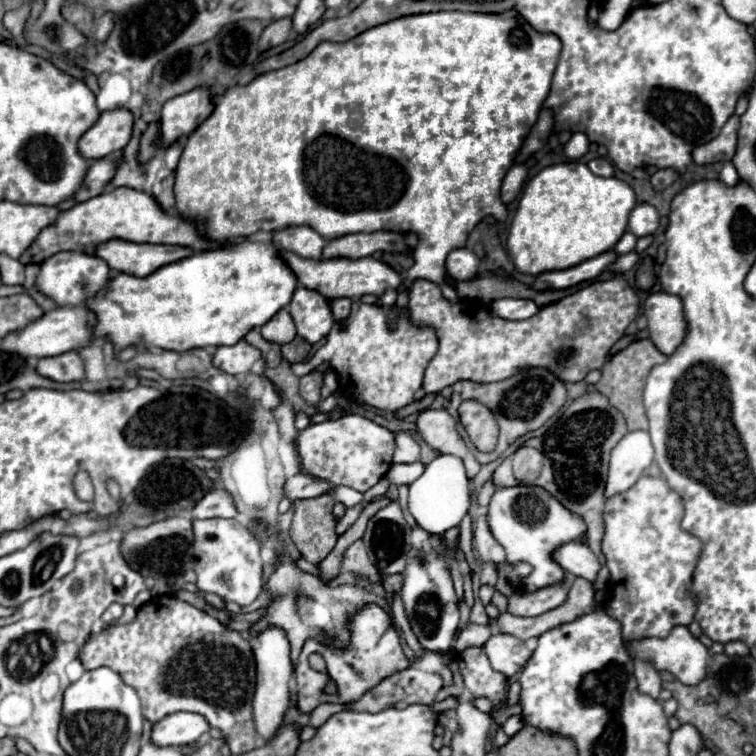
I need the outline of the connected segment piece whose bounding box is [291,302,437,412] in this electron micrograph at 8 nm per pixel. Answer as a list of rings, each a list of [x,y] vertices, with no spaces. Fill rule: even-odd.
[[[353,304],[351,314],[343,324],[335,324],[327,336],[325,346],[321,346],[311,360],[293,364],[297,376],[305,376],[315,370],[319,364],[329,362],[339,376],[339,390],[351,396],[359,404],[369,404],[379,410],[395,412],[409,402],[422,386],[423,370],[437,352],[437,336],[431,328],[415,328],[407,318],[405,310],[399,314],[395,308],[385,312],[381,306],[373,304]],[[397,316],[397,328],[389,330],[387,320]]]

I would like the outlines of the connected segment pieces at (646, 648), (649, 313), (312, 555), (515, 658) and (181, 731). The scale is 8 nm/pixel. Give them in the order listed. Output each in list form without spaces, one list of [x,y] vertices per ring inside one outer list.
[[[679,626],[679,628],[673,628],[671,634],[665,638],[665,640],[659,640],[659,638],[647,638],[647,640],[641,640],[641,642],[635,642],[631,644],[631,654],[633,656],[639,656],[643,660],[649,660],[655,664],[657,670],[667,670],[671,672],[679,682],[687,684],[687,686],[695,686],[695,684],[701,684],[707,676],[707,666],[709,666],[709,650],[699,642],[699,638],[695,638],[687,626]]]
[[[667,292],[651,294],[645,300],[645,316],[649,322],[649,338],[655,348],[665,356],[675,354],[689,332],[683,302]]]
[[[327,494],[293,502],[295,516],[289,536],[301,556],[311,564],[319,564],[337,542],[337,520],[333,520],[331,508],[333,498]]]
[[[493,634],[483,644],[483,652],[487,654],[493,670],[505,676],[519,672],[531,658],[531,650],[525,646],[525,642],[511,634]]]
[[[175,712],[157,724],[151,730],[151,744],[155,746],[181,746],[197,742],[209,732],[209,724],[203,716],[193,712]]]

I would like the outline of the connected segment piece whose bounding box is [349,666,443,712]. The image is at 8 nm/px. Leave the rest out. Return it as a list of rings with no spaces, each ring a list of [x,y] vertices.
[[[409,666],[403,672],[395,672],[349,706],[359,712],[381,712],[391,706],[407,708],[409,704],[433,704],[441,688],[443,678],[439,674]]]

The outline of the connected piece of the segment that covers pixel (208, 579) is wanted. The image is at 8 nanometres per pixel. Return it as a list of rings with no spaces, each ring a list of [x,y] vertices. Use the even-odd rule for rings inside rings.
[[[211,518],[211,520],[193,520],[195,532],[195,574],[197,588],[203,592],[219,594],[225,600],[237,602],[239,606],[251,604],[263,590],[263,570],[257,538],[249,528],[237,520]]]

